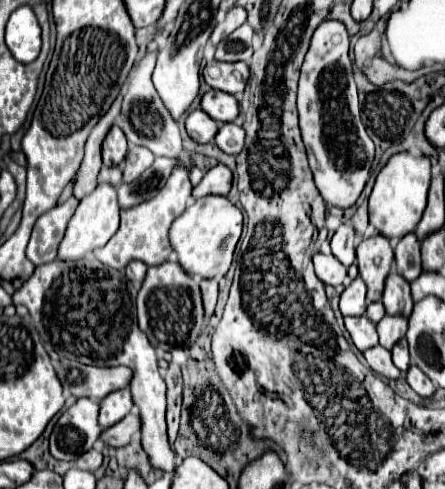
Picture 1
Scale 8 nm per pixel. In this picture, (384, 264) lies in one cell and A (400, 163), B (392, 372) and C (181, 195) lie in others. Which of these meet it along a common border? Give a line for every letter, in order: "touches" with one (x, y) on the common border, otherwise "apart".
A: touches (382, 234)
B: apart
C: apart

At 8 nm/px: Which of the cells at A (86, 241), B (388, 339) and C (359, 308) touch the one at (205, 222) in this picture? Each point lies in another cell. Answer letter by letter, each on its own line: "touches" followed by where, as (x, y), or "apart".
A: apart
B: apart
C: apart

